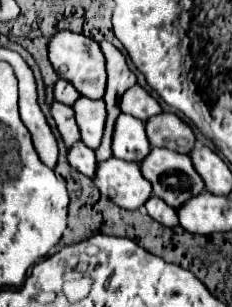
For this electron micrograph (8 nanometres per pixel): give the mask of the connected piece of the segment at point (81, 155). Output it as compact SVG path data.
M83 142L75 144L71 150L69 150L69 164L73 168L77 168L81 174L93 178L95 176L95 166L97 166L97 160L95 160L95 152L87 146L83 146Z

